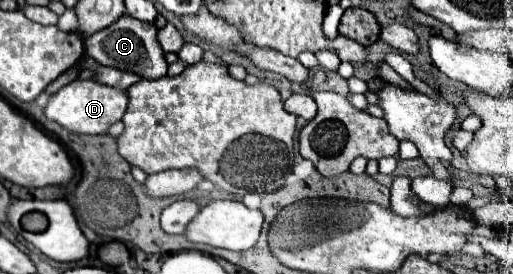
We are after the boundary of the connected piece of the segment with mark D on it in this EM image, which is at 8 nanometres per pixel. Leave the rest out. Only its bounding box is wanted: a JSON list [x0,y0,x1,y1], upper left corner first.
[44,80,128,134]

